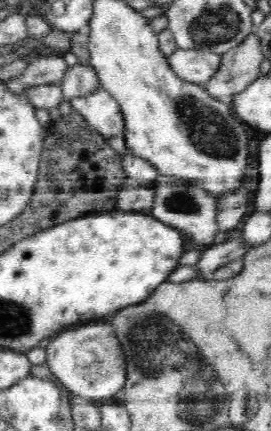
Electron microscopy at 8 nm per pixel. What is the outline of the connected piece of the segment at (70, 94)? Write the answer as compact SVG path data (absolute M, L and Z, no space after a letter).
M81 64L69 66L59 85L63 95L69 101L87 96L87 94L93 94L98 87L101 87L100 80L93 67Z

